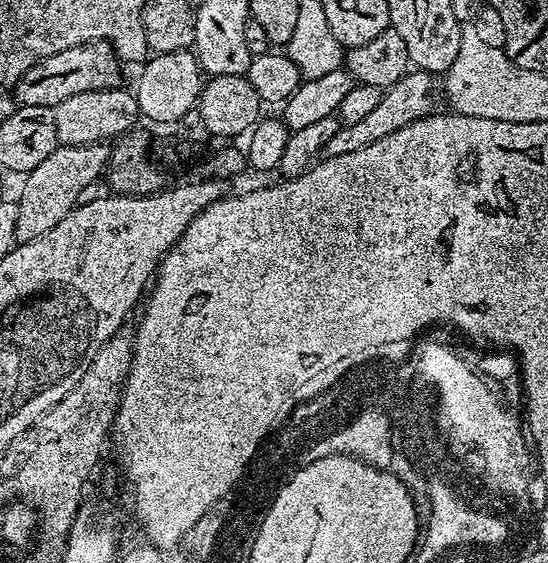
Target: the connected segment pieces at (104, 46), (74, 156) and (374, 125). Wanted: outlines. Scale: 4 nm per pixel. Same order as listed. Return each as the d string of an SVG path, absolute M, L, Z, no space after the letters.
M91 40L78 46L70 46L70 50L58 50L58 54L42 58L42 62L34 62L34 66L30 66L30 70L26 70L26 74L16 80L14 96L20 104L26 106L56 109L62 101L74 94L121 87L120 67L122 61L107 40Z
M107 143L99 144L60 144L50 158L43 160L34 170L30 170L24 177L24 185L20 188L20 196L16 200L18 222L16 223L16 239L25 244L42 234L46 230L54 230L70 210L81 203L84 191L105 175L109 167L110 148Z
M409 70L400 80L394 82L389 88L383 89L378 106L370 110L364 118L353 124L344 124L322 146L320 156L323 158L338 158L338 154L350 154L350 150L362 150L362 146L370 146L370 142L378 142L378 138L386 138L386 134L394 134L394 130L402 130L410 122L420 120L429 115L432 108L432 80L433 73L423 70Z

